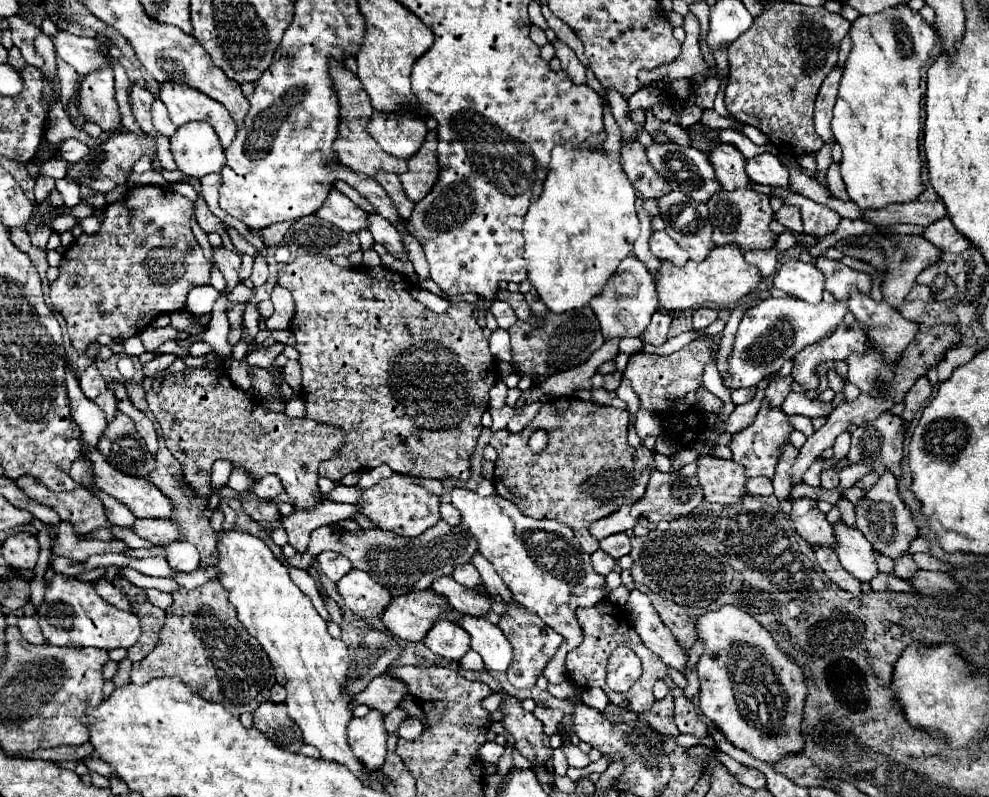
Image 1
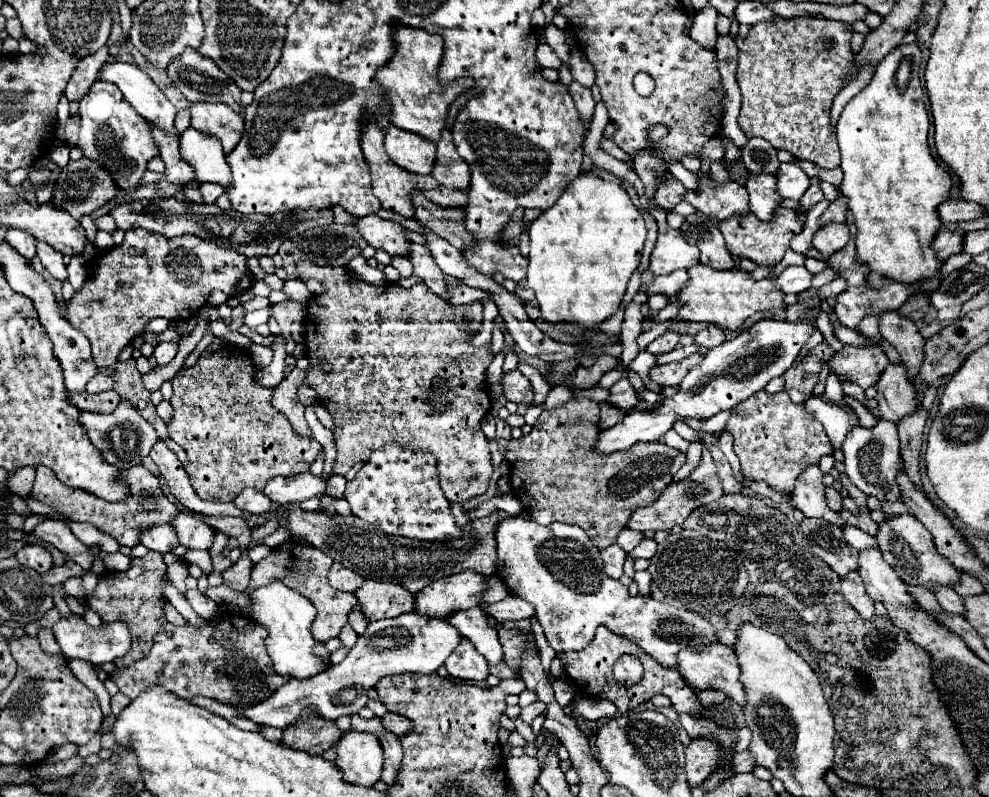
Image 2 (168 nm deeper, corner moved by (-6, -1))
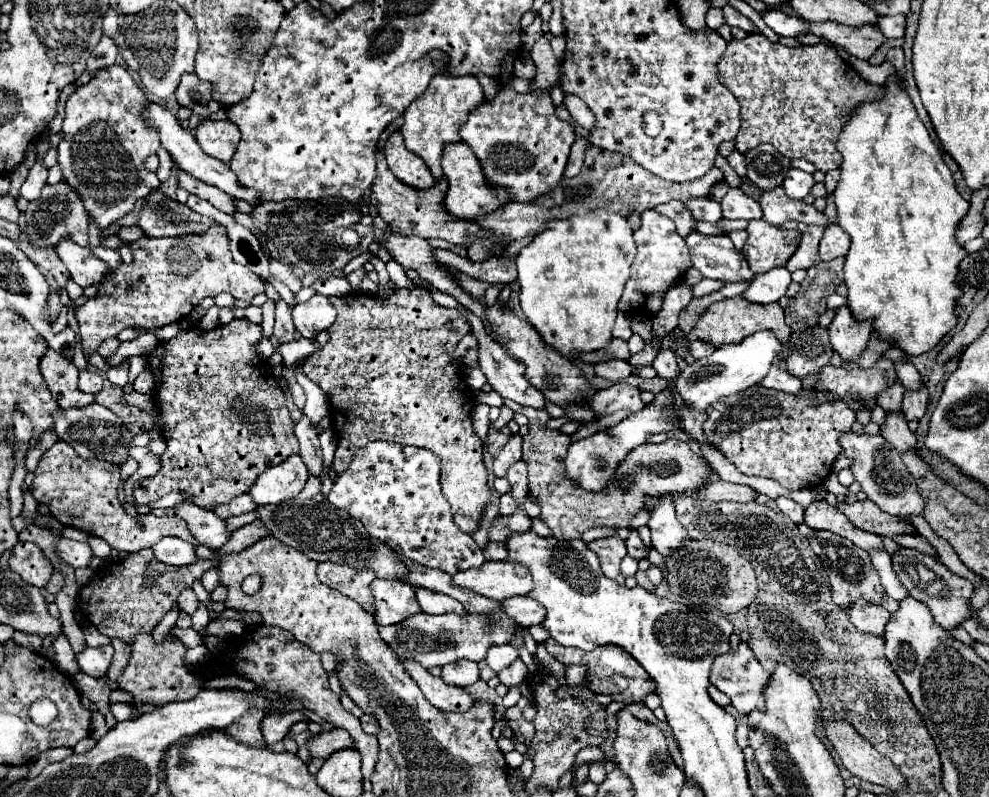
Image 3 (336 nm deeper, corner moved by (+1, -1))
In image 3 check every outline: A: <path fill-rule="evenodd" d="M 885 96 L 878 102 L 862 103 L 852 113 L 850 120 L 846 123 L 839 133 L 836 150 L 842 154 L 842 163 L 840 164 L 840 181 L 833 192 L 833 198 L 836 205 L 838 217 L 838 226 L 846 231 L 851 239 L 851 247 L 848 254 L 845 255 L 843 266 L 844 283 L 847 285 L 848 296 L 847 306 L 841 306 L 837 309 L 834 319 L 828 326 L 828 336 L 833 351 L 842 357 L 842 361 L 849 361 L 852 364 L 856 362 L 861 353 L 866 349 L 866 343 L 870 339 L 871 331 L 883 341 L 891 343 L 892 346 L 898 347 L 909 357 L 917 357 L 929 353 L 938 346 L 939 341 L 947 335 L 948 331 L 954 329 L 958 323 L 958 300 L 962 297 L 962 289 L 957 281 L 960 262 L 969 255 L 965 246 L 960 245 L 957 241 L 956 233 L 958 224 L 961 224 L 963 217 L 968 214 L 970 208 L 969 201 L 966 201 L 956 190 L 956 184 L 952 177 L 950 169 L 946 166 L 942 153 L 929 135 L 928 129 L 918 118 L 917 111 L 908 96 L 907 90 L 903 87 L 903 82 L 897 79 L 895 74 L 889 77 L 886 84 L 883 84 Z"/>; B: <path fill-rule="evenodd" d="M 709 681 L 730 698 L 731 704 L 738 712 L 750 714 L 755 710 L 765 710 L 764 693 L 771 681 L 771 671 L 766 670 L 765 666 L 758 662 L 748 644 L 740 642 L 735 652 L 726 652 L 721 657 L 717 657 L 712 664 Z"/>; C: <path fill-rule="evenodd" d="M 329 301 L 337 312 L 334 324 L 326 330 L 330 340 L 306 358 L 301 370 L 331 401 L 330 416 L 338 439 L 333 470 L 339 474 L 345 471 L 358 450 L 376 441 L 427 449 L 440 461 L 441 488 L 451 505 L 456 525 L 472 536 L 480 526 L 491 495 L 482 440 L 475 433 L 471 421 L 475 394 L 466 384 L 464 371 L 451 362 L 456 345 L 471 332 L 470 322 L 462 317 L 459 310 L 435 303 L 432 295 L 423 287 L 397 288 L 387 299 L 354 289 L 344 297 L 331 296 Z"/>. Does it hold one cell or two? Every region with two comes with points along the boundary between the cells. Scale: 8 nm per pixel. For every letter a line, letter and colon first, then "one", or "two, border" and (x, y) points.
A: two, border (847, 306), (851, 315), (857, 321), (869, 319), (872, 330)
B: one
C: one

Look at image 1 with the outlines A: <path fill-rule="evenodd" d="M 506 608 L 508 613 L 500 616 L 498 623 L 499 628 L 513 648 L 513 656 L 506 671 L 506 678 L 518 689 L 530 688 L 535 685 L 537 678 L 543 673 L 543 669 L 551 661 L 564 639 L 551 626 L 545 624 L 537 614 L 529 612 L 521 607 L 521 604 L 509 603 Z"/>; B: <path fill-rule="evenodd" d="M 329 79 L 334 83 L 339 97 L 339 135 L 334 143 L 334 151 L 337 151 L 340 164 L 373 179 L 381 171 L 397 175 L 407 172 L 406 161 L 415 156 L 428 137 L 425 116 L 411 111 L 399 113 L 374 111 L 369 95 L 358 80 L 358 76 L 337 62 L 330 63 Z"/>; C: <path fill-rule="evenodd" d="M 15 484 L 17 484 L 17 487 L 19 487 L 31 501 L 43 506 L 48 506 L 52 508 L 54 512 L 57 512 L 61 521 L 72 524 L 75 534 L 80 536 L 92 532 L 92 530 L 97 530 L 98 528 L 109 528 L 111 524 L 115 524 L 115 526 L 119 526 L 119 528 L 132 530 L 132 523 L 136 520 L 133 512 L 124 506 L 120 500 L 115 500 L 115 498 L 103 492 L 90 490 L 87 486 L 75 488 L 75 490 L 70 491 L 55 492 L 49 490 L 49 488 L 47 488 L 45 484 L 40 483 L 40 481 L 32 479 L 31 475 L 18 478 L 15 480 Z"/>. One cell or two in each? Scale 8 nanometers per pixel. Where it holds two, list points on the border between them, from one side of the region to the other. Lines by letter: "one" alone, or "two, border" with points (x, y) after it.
A: one
B: two, border (373, 110), (367, 122), (366, 130), (385, 151), (405, 161)
C: two, border (92, 490), (102, 501), (106, 518), (111, 523)

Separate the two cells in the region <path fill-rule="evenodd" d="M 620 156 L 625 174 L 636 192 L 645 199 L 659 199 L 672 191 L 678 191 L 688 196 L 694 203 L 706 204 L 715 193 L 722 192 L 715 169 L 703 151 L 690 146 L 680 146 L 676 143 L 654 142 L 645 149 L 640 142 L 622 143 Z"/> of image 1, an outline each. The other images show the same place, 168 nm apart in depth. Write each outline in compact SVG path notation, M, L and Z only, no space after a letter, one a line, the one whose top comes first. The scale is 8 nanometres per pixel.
M640 142L622 143L620 156L625 174L636 192L645 199L659 199L670 194L671 185L651 165L645 147Z
M654 142L646 148L651 165L655 167L664 180L671 185L671 191L678 191L688 196L694 203L706 204L715 193L722 192L715 169L703 151L690 146L680 146L676 143Z

